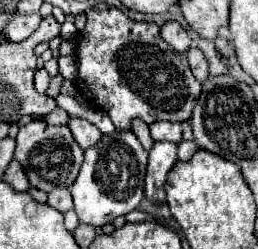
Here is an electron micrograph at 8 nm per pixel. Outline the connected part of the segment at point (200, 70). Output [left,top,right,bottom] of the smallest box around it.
[185,48,209,82]

